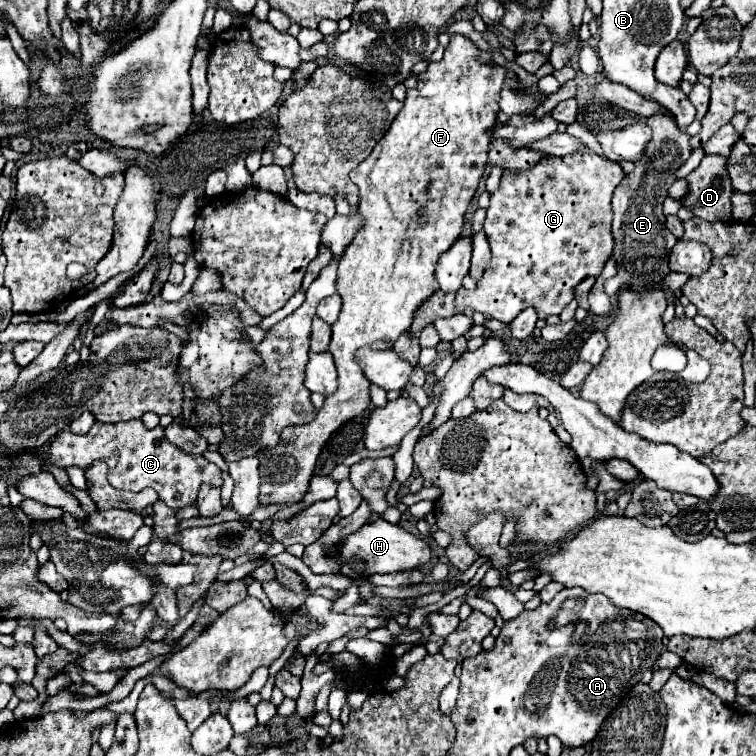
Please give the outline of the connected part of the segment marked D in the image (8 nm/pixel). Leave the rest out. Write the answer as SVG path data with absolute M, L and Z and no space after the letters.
M704 156L700 166L686 176L688 194L680 198L680 204L696 218L704 218L708 222L728 222L732 220L730 194L732 186L728 186L726 158Z

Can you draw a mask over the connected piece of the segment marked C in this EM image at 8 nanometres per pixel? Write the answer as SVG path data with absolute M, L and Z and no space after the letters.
M140 420L136 422L118 422L118 424L102 424L96 422L86 436L72 434L70 430L62 430L50 444L48 458L50 464L58 468L78 466L84 472L94 464L112 458L118 454L118 462L108 470L108 482L118 490L140 492L144 488L154 488L160 500L170 508L192 506L198 498L198 490L202 484L210 484L214 488L222 486L222 476L216 464L208 462L204 456L186 454L178 446L170 444L165 438L164 428L160 425L146 430Z

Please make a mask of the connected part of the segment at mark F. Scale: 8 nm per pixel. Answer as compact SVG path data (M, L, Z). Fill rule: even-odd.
M460 34L450 36L450 44L444 50L440 62L430 62L426 72L418 76L416 90L406 92L406 100L394 122L390 124L384 138L374 146L372 154L352 170L352 182L360 188L358 214L364 218L364 228L354 236L352 244L344 250L338 264L336 290L342 298L342 310L338 322L332 326L330 354L338 368L338 390L330 394L324 408L318 412L314 422L304 426L290 426L280 436L280 444L260 458L260 502L290 506L298 502L310 484L314 466L324 442L331 438L346 422L364 412L370 404L368 386L370 382L360 374L354 354L362 346L390 348L394 340L408 330L416 308L438 290L434 276L436 262L458 238L464 226L464 214L470 200L476 194L478 182L484 174L488 160L488 144L492 140L490 130L496 124L500 90L508 74L506 66L482 64L478 60L476 44Z

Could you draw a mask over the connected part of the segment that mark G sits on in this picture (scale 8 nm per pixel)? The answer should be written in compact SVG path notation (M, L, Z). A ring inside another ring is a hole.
M584 148L584 150L578 150L578 152L572 152L572 154L566 154L566 156L544 156L540 158L538 164L534 164L532 168L528 170L522 170L522 172L504 172L502 180L500 180L500 188L490 196L490 208L486 212L486 220L484 220L484 232L486 232L486 238L488 238L488 244L490 244L490 262L482 274L482 278L478 280L478 286L476 290L466 290L466 288L460 288L456 292L456 308L458 312L464 312L466 306L472 306L476 312L482 312L484 316L492 316L500 322L506 322L510 324L524 308L528 306L534 306L538 316L540 318L548 318L548 316L554 316L554 314L560 314L562 308L574 298L574 288L578 282L582 282L586 276L596 276L600 274L600 270L604 268L604 262L608 260L608 254L612 254L612 234L610 234L610 224L612 224L612 194L614 190L620 186L620 182L624 180L624 172L622 172L622 166L616 164L616 162L610 162L602 156L598 156L596 152L592 152L590 148Z

